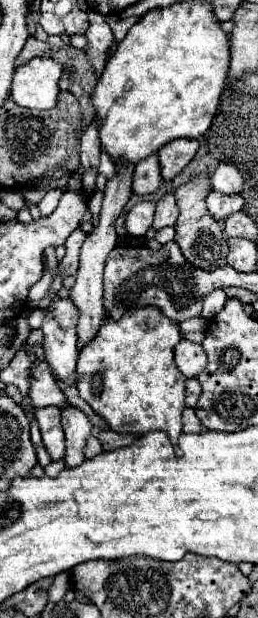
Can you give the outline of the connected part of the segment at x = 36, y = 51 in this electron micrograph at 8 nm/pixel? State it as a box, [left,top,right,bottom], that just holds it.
[17,37,51,65]

